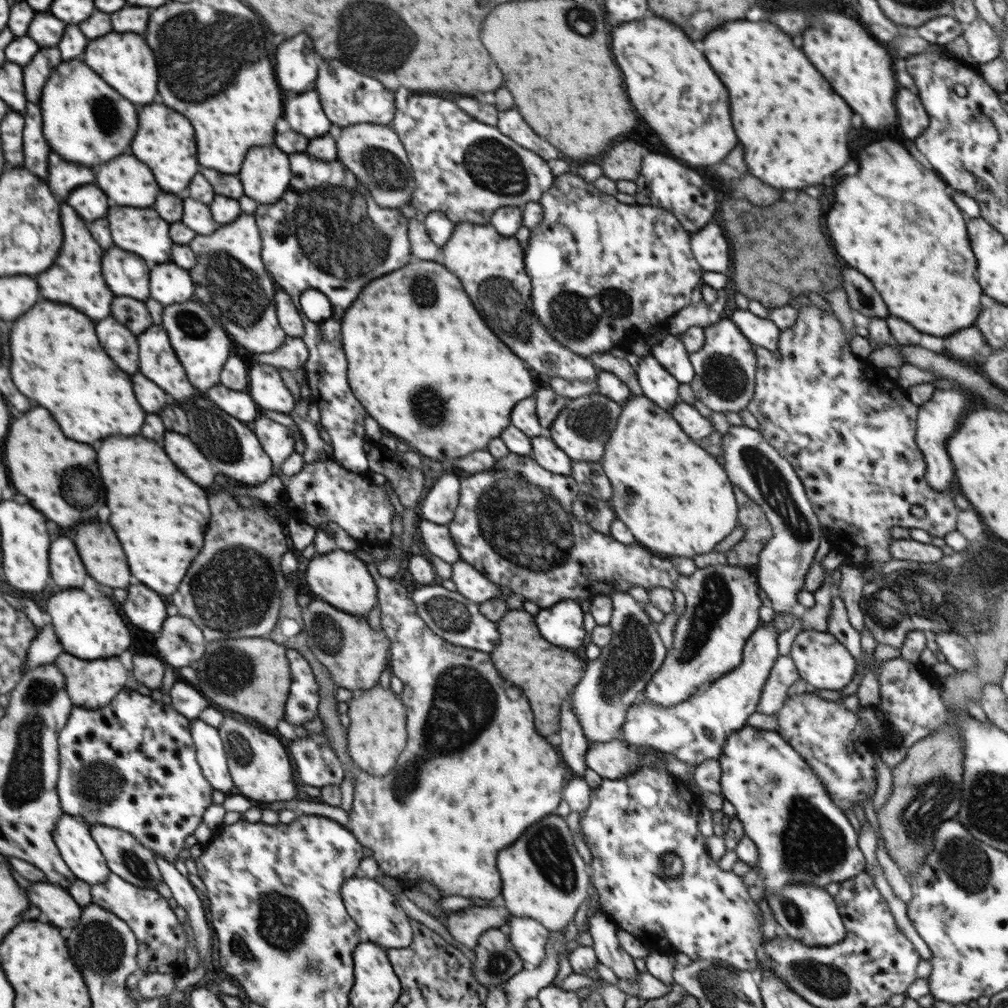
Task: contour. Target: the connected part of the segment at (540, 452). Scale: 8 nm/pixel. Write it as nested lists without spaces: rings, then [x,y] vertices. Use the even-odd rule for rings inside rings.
[[[547,433],[531,438],[532,454],[530,456],[542,468],[554,474],[568,476],[572,474],[571,458],[552,442]]]

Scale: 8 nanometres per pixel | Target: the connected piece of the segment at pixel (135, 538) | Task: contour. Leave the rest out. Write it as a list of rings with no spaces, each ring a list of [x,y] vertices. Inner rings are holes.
[[[112,436],[112,440],[104,440],[98,448],[100,452],[100,468],[104,468],[104,484],[108,484],[108,508],[110,508],[110,524],[120,532],[120,540],[124,540],[124,552],[128,552],[128,564],[132,564],[132,572],[136,578],[152,588],[158,594],[176,592],[180,580],[184,578],[190,562],[202,548],[206,524],[210,522],[210,510],[206,502],[206,492],[188,480],[184,474],[170,464],[170,458],[164,450],[142,436],[120,438]]]

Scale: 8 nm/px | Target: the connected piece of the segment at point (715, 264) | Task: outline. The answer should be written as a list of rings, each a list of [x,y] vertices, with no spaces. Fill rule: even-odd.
[[[710,222],[691,235],[690,248],[701,270],[726,273],[728,271],[728,245],[722,226]]]

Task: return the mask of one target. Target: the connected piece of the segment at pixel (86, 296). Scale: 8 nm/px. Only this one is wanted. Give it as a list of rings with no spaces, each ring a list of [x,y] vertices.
[[[62,204],[62,228],[64,228],[64,244],[54,260],[54,264],[48,268],[48,272],[42,272],[40,278],[40,288],[44,288],[44,298],[52,302],[64,302],[72,304],[74,308],[80,308],[80,312],[88,312],[92,320],[102,320],[110,316],[110,302],[112,292],[108,290],[102,274],[100,274],[100,258],[102,258],[102,248],[96,244],[96,240],[90,236],[84,220],[72,210],[72,206]]]

